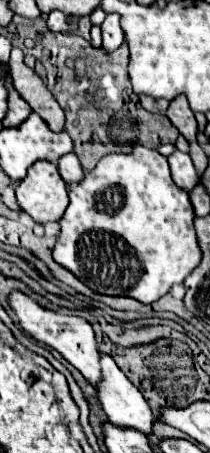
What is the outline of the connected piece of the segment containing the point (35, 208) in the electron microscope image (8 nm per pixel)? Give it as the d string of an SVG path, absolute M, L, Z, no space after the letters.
M44 160L34 162L28 176L16 186L16 198L20 208L40 224L60 220L68 206L68 192L58 166Z

